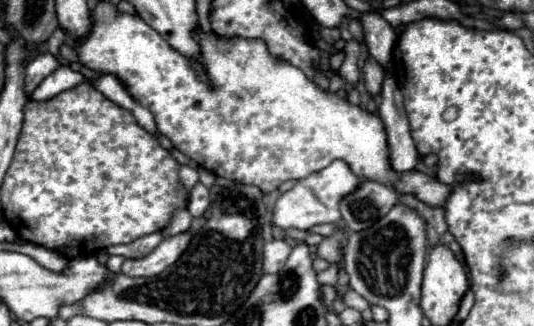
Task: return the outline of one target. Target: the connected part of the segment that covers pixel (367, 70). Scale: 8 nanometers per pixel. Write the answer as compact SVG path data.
M369 56L365 60L365 66L363 66L363 78L365 78L365 84L367 84L367 90L369 94L379 94L381 92L381 84L383 84L383 78L385 78L385 70Z

